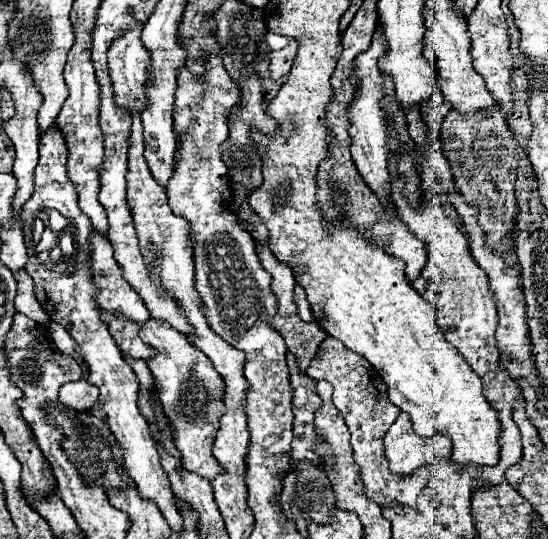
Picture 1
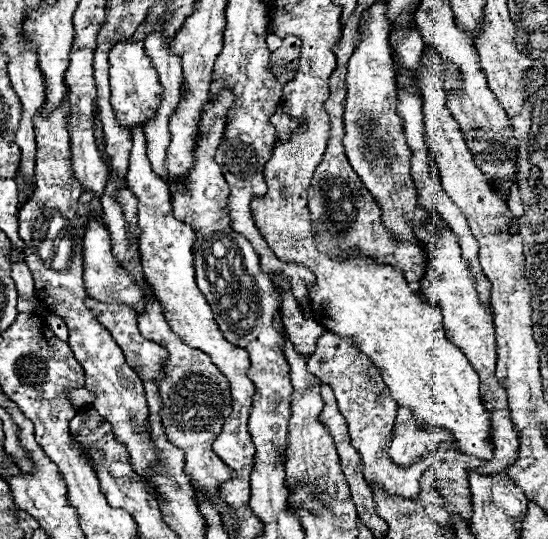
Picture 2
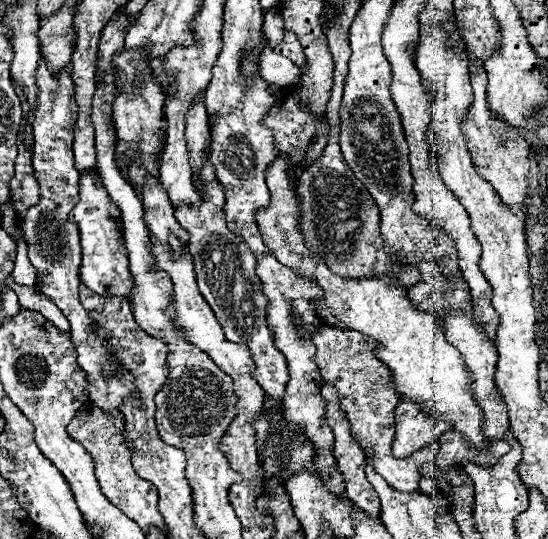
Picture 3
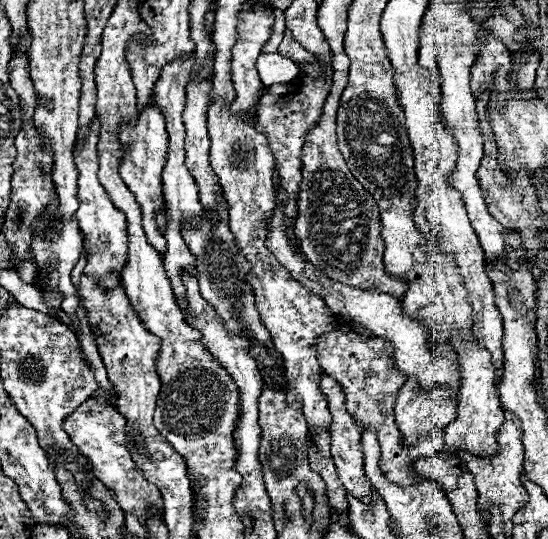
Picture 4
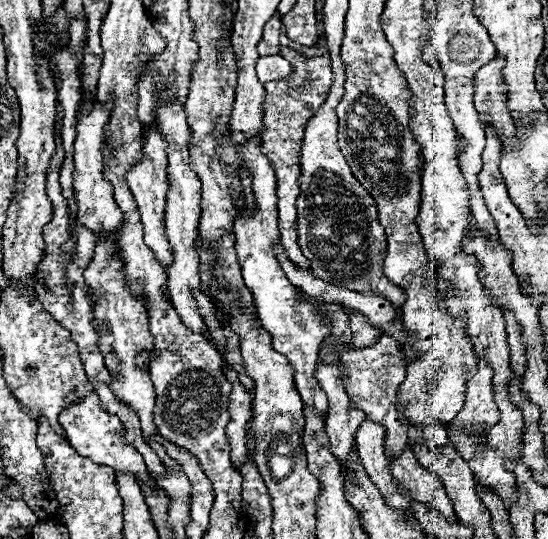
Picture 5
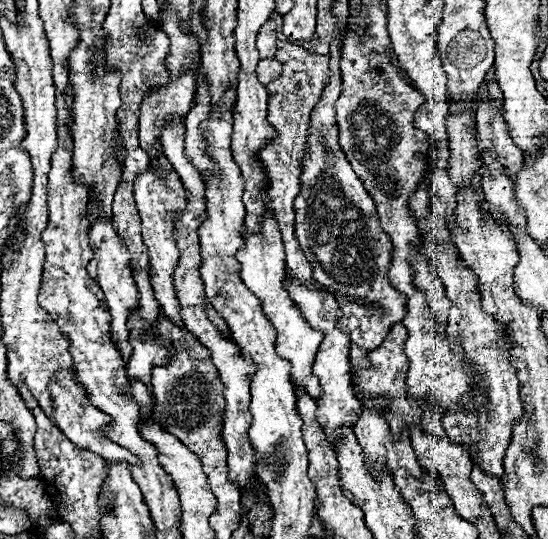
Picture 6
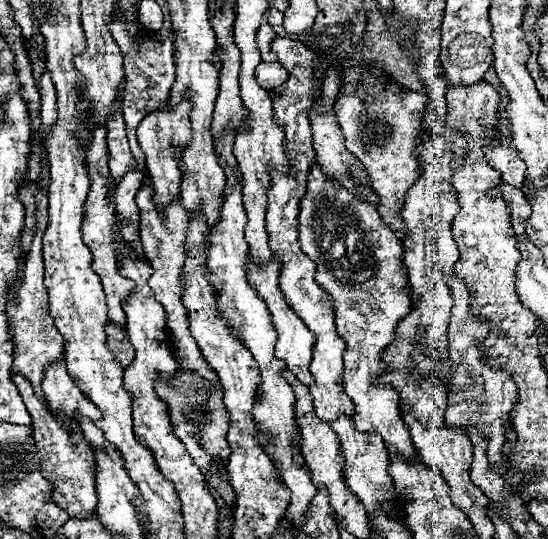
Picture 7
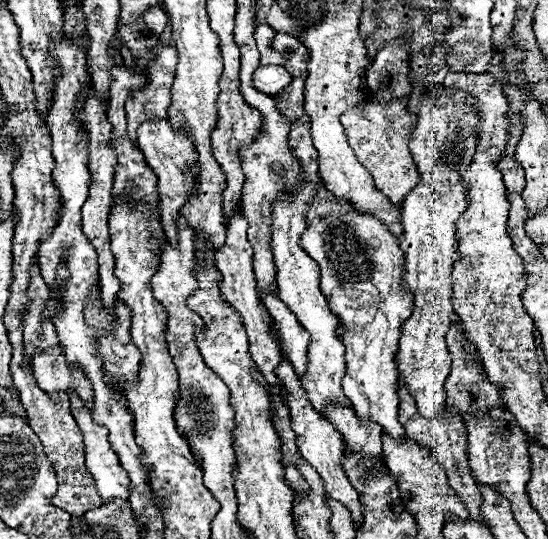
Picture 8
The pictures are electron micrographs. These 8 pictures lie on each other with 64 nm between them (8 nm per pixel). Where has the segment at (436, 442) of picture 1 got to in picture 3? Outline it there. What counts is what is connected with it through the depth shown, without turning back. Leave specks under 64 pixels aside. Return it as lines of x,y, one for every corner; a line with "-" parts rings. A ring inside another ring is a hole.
400,400
396,410
396,438
392,442
392,454
396,458
406,458
412,452
426,448
432,440
440,438
452,426
438,418
428,416
418,404

